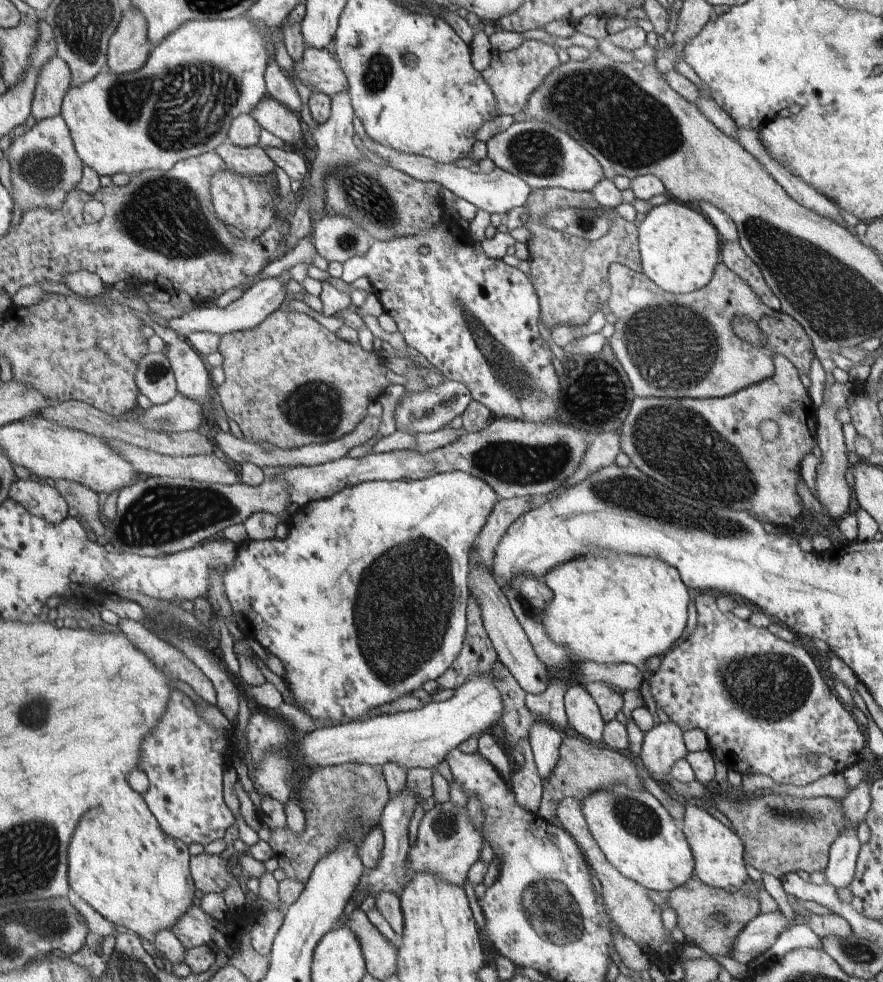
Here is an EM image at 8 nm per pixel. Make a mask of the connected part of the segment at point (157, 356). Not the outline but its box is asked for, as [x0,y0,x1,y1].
[135,352,176,405]

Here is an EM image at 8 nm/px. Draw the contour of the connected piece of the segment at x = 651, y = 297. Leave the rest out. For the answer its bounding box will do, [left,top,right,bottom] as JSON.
[606,263,815,399]

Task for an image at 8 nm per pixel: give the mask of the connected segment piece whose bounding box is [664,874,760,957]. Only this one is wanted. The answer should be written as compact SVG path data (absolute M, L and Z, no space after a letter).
M692 874L686 883L668 892L664 907L670 907L676 912L677 926L682 929L686 943L696 945L714 957L731 956L738 934L760 912L759 901L753 895L744 890L712 888L696 874Z

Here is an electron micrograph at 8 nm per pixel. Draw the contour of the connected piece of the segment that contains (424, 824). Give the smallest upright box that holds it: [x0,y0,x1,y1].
[409,801,482,885]

